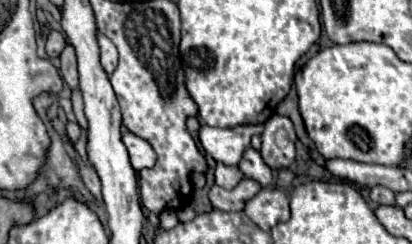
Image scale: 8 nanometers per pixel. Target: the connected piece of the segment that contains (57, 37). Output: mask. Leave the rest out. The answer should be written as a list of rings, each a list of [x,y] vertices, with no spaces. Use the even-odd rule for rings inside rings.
[[[50,30],[48,38],[46,38],[46,54],[50,58],[58,58],[60,52],[64,50],[64,46],[66,46],[64,34],[62,32],[56,32],[56,30]]]

